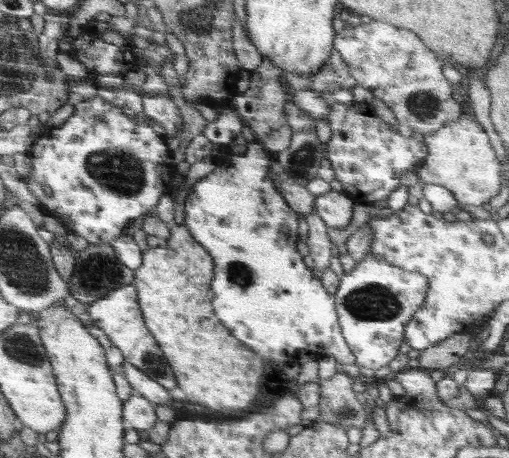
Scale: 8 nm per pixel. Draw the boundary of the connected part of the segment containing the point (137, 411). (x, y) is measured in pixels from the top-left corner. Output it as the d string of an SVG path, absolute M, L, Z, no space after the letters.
M136 393L124 405L124 416L128 427L137 430L149 430L160 421L157 411L158 403Z

